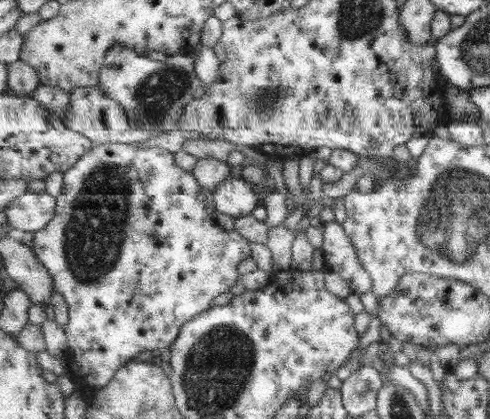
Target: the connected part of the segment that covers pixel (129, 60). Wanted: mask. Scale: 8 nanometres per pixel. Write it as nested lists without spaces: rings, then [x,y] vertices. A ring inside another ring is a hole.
[[[114,44],[105,57],[98,87],[103,87],[107,95],[118,100],[136,128],[146,128],[155,132],[168,132],[183,128],[187,123],[184,107],[203,96],[205,89],[196,72],[194,57],[184,52],[167,56],[166,60],[155,61],[142,56],[134,48]]]

